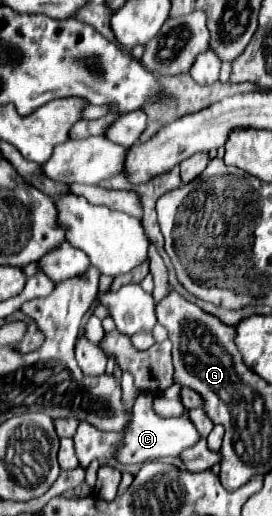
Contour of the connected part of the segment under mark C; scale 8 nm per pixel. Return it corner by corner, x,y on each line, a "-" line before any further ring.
139,392
135,406
133,406
133,422
123,432
123,444
117,450
115,458
121,464
145,464
145,462
151,462
151,460
177,456
185,448
193,446
199,438
201,438
199,432
193,428
193,424
191,424
191,420
187,420
187,416
161,418
153,410
153,398
145,396
145,392

